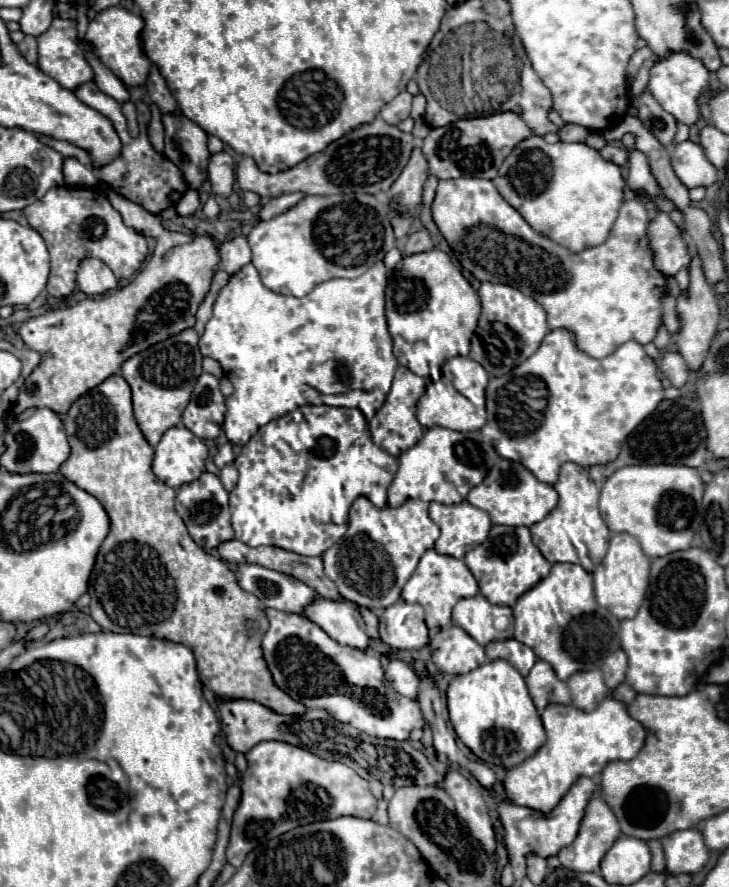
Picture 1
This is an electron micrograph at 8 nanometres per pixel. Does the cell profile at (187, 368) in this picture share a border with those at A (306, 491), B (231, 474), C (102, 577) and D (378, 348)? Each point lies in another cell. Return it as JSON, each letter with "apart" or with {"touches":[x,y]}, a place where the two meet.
{"A":"apart","B":"apart","C":{"touches":[133,411]},"D":{"touches":[199,348]}}

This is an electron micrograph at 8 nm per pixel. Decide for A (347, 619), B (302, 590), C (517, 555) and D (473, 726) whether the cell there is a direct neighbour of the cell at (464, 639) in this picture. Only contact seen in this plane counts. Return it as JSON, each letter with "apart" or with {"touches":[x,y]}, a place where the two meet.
{"A":"apart","B":"apart","C":"apart","D":{"touches":[469,670]}}

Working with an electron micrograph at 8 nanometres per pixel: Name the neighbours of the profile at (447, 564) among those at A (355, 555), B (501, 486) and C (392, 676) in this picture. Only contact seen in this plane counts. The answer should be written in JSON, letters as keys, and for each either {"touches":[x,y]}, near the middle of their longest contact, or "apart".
{"A":{"touches":[415,568]},"B":"apart","C":"apart"}

